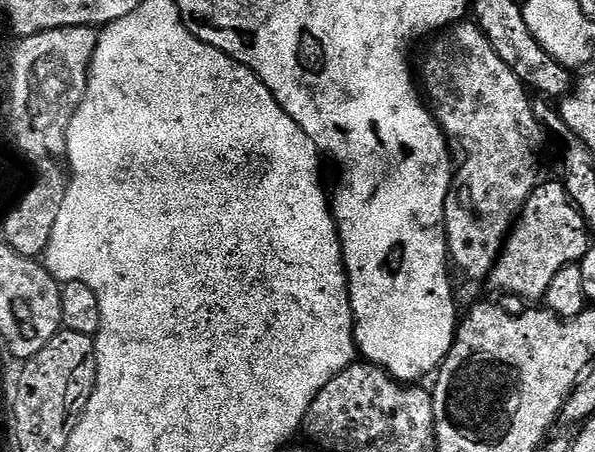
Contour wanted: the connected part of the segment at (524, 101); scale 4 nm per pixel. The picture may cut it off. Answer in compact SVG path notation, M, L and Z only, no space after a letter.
M476 22L455 23L434 34L431 42L421 59L419 87L441 132L465 158L456 168L445 206L449 257L456 270L484 280L493 272L522 207L542 178L537 142L543 132L535 121L530 92L503 65Z

